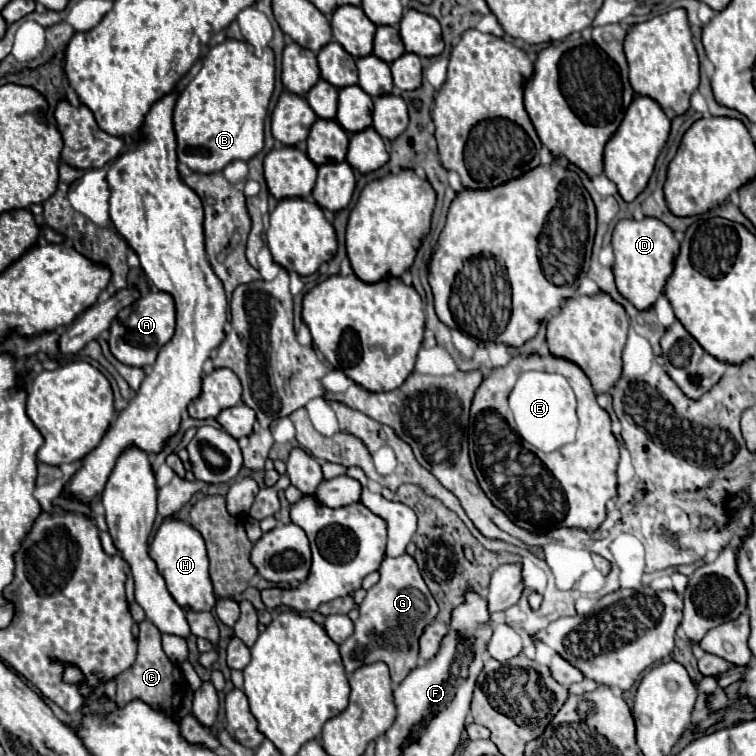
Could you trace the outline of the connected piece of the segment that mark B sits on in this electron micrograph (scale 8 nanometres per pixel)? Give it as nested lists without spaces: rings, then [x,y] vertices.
[[[226,39],[214,45],[202,61],[198,75],[180,93],[174,107],[174,131],[178,141],[178,161],[186,163],[196,173],[222,171],[230,161],[250,161],[264,147],[264,119],[268,115],[270,97],[274,89],[274,53],[264,47],[258,55],[256,49],[238,39]]]

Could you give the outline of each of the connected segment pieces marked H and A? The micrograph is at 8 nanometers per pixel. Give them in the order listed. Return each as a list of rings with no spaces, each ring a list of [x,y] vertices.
[[[174,515],[166,517],[158,527],[148,551],[158,565],[158,571],[166,579],[170,595],[180,607],[188,605],[192,611],[210,611],[216,605],[216,595],[212,591],[212,581],[208,575],[208,555],[204,537],[190,523],[176,519]]]
[[[148,291],[146,295],[138,297],[132,305],[122,309],[110,325],[110,351],[112,355],[122,361],[124,365],[132,367],[146,367],[156,361],[162,345],[166,345],[174,335],[174,299],[164,291]]]

